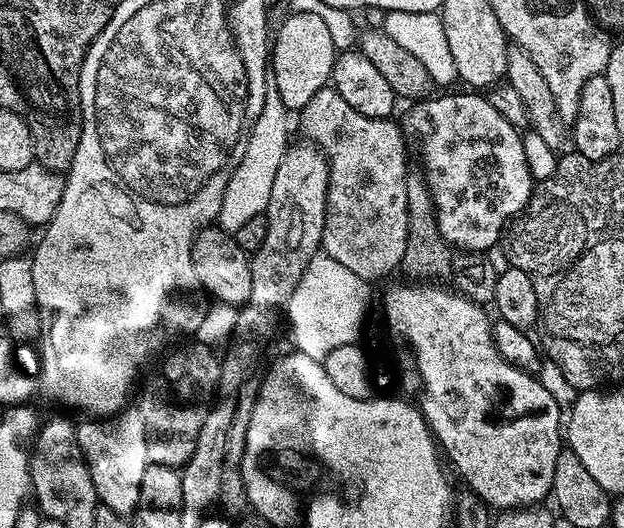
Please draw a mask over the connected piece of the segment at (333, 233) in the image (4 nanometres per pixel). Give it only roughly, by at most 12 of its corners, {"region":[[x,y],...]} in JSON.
{"region":[[326,87],[300,110],[329,158],[321,249],[367,283],[407,251],[396,120]]}

